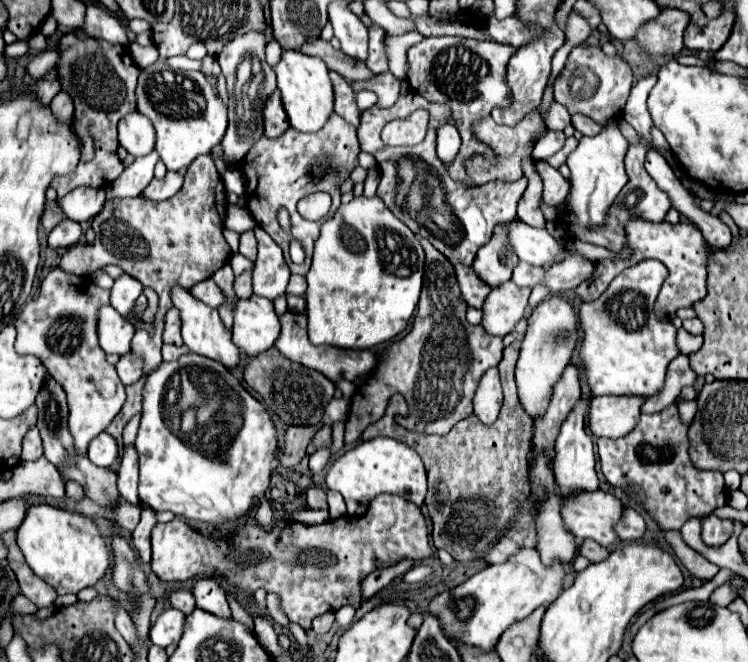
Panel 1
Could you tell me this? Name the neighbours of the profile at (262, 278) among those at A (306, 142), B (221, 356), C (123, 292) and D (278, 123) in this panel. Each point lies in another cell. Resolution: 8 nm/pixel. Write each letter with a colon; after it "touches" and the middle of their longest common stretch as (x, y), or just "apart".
A: touches (277, 245)
B: apart
C: apart
D: apart

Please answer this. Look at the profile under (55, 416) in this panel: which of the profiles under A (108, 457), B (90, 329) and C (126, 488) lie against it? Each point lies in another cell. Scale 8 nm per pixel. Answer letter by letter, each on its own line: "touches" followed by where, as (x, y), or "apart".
A: touches (95, 464)
B: touches (68, 415)
C: touches (116, 485)

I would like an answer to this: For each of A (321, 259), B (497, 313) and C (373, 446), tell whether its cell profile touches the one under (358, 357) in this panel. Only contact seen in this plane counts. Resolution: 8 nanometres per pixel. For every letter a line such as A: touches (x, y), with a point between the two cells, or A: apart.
A: touches (330, 345)
B: apart
C: apart

